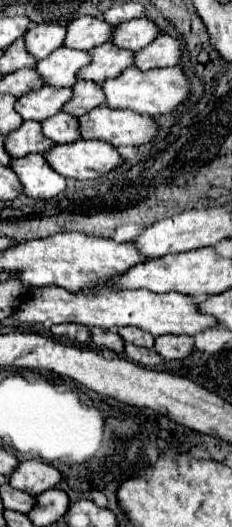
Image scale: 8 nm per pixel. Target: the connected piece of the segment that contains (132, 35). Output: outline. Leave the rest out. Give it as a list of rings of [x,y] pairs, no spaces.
[[[139,17],[139,19],[123,21],[121,25],[115,25],[111,33],[111,43],[115,43],[119,49],[137,51],[149,45],[149,41],[153,41],[153,37],[157,35],[159,35],[157,25],[151,23],[147,17]]]

